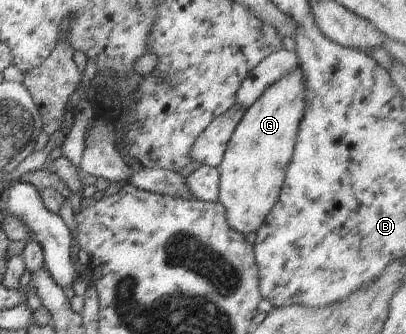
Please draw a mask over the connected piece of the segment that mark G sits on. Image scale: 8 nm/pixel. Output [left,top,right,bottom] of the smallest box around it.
[219,66,305,235]

